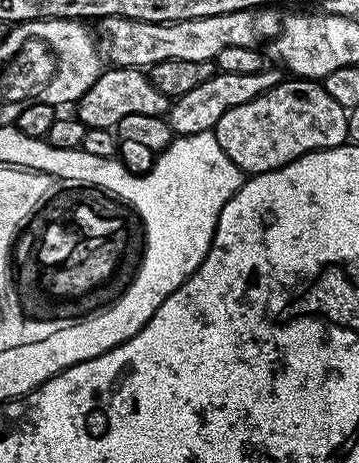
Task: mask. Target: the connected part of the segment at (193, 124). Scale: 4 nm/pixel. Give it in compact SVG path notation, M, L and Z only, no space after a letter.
M266 67L262 72L252 75L228 75L215 71L212 79L200 83L200 87L192 87L192 91L187 91L186 94L171 100L169 110L165 114L166 122L170 125L171 131L180 137L209 133L214 130L216 123L220 123L220 115L224 115L226 112L232 111L232 107L240 107L240 103L248 103L259 97L261 93L267 93L269 89L276 87L280 80L280 73L277 68L274 69Z

